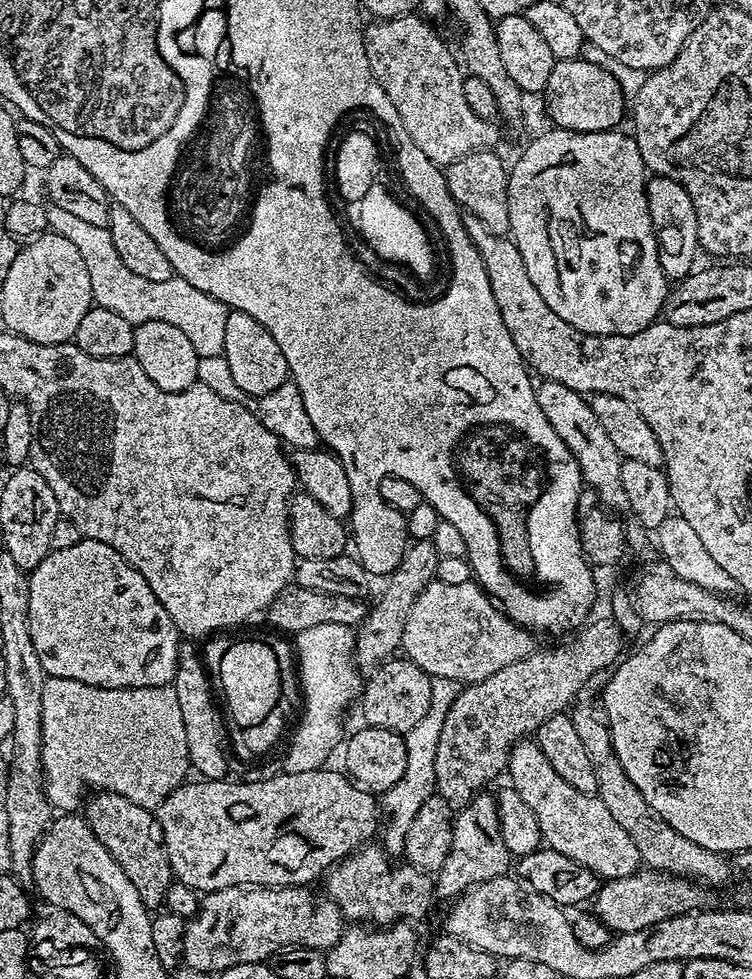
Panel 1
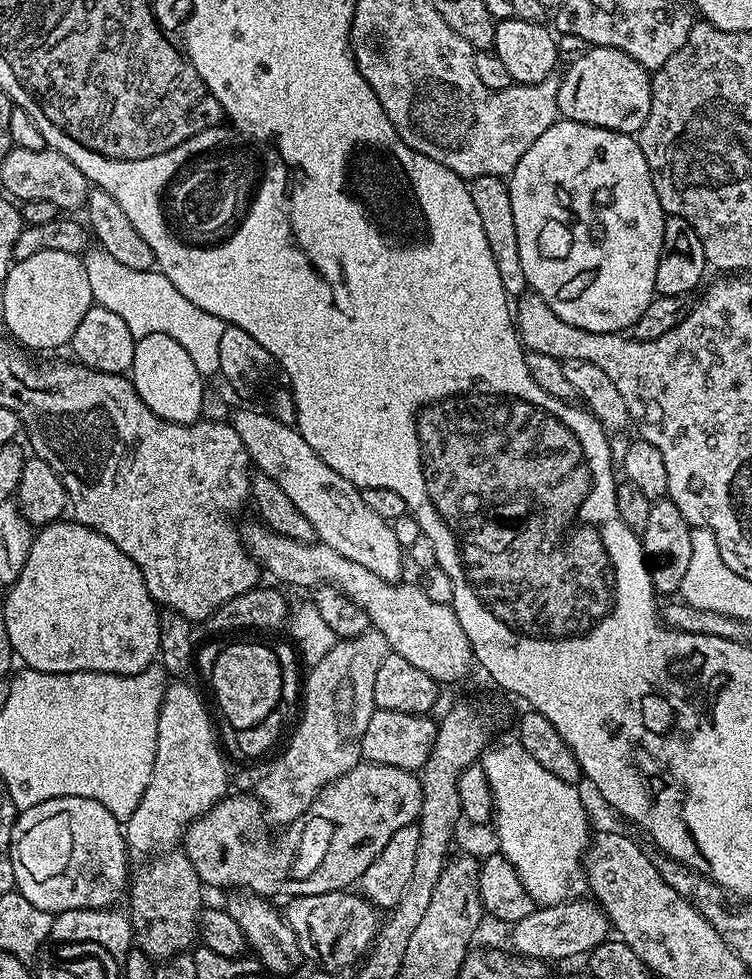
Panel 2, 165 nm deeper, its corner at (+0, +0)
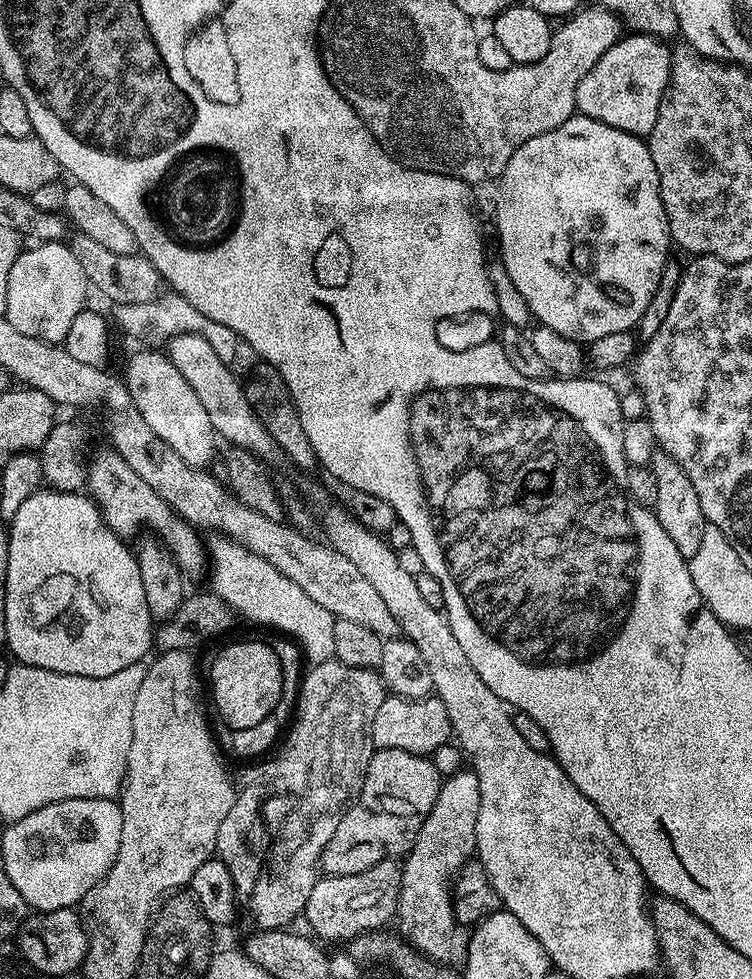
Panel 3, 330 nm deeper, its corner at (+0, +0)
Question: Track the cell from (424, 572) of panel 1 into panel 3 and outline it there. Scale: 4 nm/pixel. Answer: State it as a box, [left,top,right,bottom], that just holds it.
[215,658,386,929]

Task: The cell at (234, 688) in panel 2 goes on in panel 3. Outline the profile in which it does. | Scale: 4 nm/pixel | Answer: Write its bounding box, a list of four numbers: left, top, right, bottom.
[212,639,280,728]

